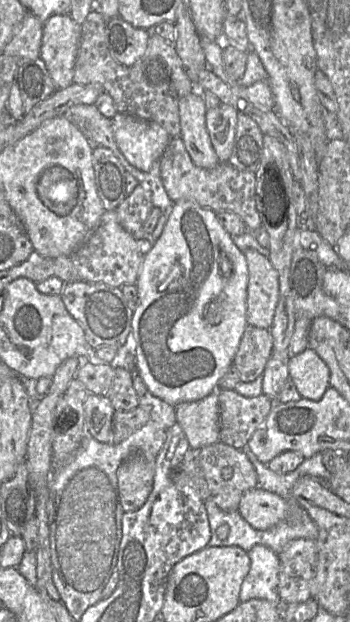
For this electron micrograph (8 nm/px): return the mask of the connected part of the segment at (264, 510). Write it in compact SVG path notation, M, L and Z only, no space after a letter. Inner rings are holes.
M256 486L243 494L238 512L252 527L265 530L287 520L289 503L280 495Z

